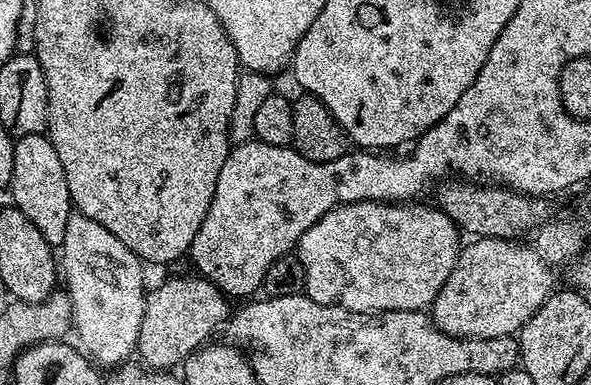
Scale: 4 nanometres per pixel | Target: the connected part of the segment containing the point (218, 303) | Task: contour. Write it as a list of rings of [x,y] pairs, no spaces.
[[[194,277],[195,279],[167,279],[160,287],[153,286],[146,296],[144,305],[144,317],[141,319],[140,335],[137,348],[137,355],[146,366],[152,369],[175,369],[182,364],[188,355],[198,351],[212,338],[215,330],[220,330],[221,325],[226,324],[229,318],[227,311],[228,296],[217,289],[205,278]]]

